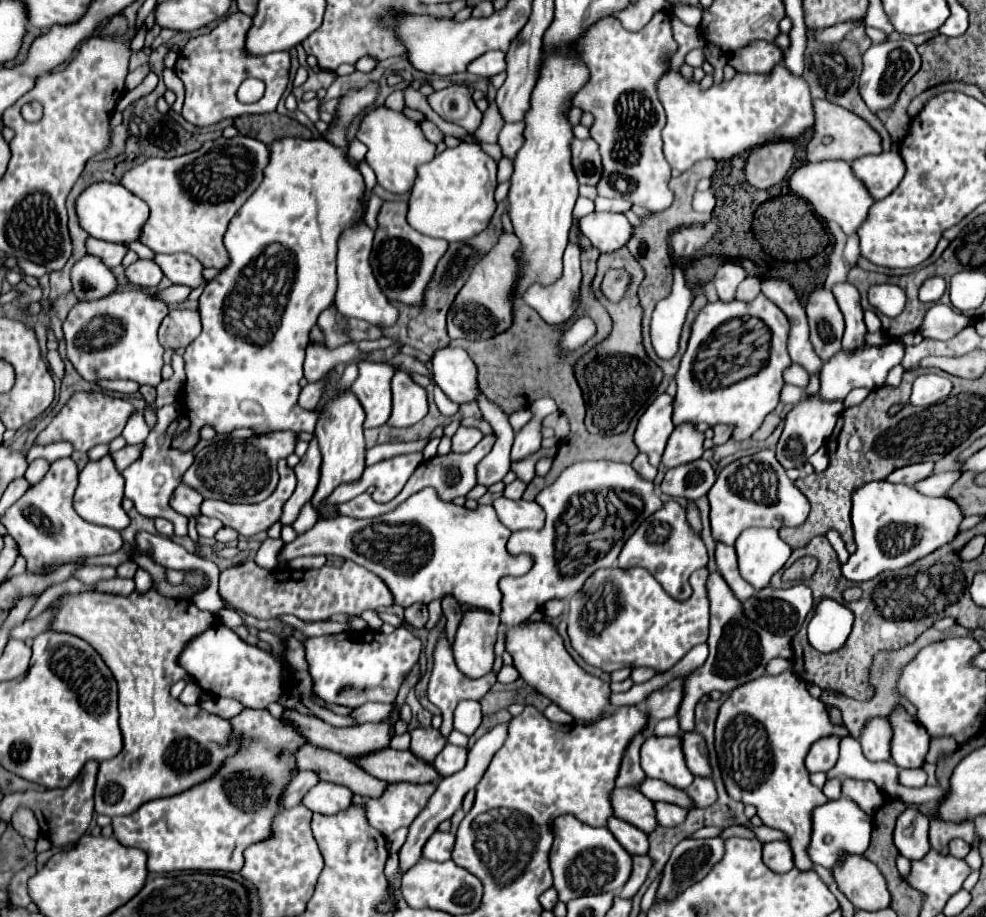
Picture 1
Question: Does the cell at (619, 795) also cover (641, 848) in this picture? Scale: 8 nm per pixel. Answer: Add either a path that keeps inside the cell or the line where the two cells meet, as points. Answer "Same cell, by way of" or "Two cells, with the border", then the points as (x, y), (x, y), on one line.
Two cells, with the border (613, 815), (625, 822), (629, 822), (629, 824), (636, 826), (639, 830), (643, 830), (648, 835)

